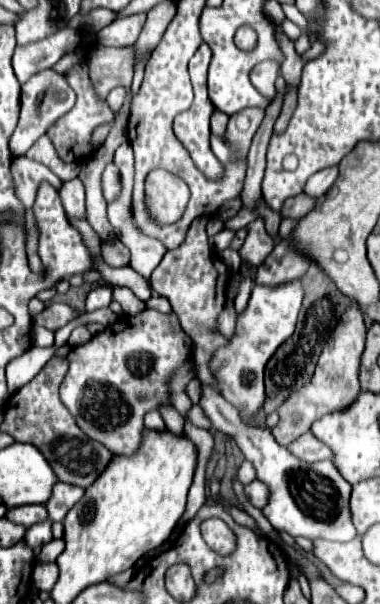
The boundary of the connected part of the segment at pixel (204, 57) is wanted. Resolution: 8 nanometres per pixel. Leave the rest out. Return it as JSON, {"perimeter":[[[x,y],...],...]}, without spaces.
{"perimeter":[[[203,43],[199,47],[199,51],[193,55],[193,59],[189,61],[189,75],[191,75],[191,83],[193,83],[194,100],[193,105],[189,111],[181,113],[177,119],[175,119],[175,137],[183,143],[183,147],[189,151],[193,163],[211,179],[217,179],[221,177],[223,173],[223,165],[219,163],[219,159],[211,153],[209,149],[209,119],[211,119],[211,113],[215,111],[213,103],[209,101],[209,93],[207,89],[207,67],[209,67],[209,61],[211,61],[211,49]]]}

